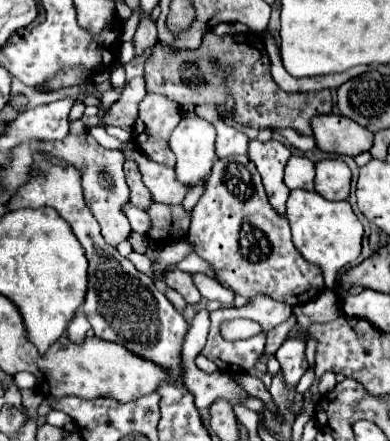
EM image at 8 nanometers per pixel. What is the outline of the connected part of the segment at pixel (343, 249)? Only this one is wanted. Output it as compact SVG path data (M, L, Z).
M295 189L287 199L287 219L293 233L293 245L305 257L305 261L321 267L325 275L325 287L335 289L337 273L351 265L361 253L363 225L353 213L349 201L327 201L315 191Z

